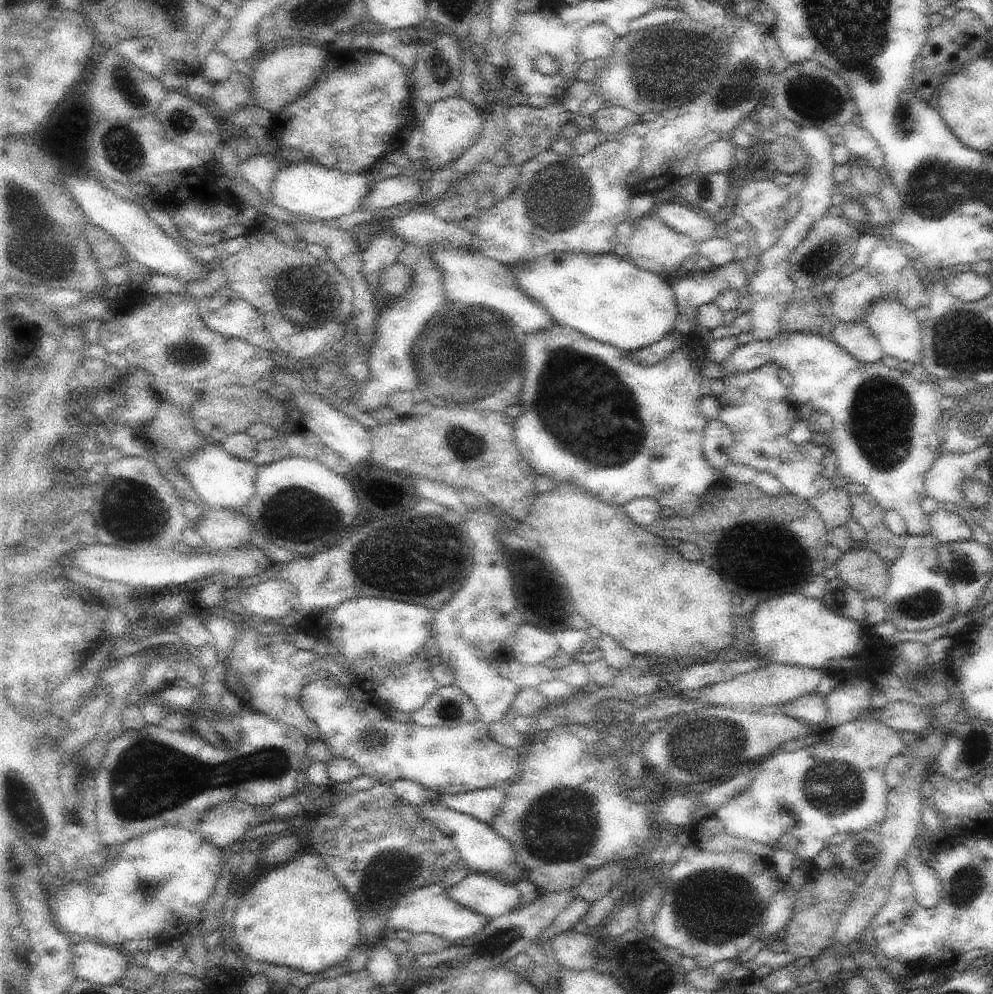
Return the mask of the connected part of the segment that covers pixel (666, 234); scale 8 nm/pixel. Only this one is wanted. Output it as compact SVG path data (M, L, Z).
M655 210L633 224L635 231L629 243L626 244L628 260L644 270L662 276L676 276L681 272L684 261L698 253L699 243L688 235L672 230L667 224L664 224L663 220L659 219Z

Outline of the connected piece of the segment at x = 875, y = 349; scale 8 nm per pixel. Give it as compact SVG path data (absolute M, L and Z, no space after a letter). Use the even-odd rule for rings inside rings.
M862 321L839 322L832 328L831 333L837 345L864 364L877 363L885 356L876 335Z

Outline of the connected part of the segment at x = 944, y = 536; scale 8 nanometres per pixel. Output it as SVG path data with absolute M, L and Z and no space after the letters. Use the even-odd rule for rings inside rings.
M940 506L936 511L931 512L929 525L932 536L940 543L952 544L972 539L972 528L958 516L948 512L952 508Z

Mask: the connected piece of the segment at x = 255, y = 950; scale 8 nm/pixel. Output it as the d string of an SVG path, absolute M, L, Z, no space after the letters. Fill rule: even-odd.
M314 850L272 868L237 902L232 924L237 950L252 960L318 974L349 960L361 942L358 903Z

